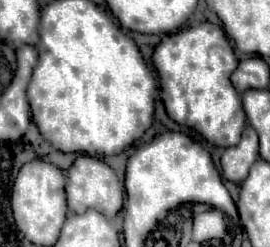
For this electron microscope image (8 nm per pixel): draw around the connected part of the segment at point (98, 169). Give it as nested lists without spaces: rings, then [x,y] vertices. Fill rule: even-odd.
[[[79,155],[73,161],[73,165],[67,171],[65,191],[67,191],[67,207],[75,213],[81,213],[81,211],[93,207],[111,219],[117,215],[117,211],[123,205],[123,189],[121,189],[121,183],[119,183],[115,171],[103,159],[89,157],[89,155]]]

